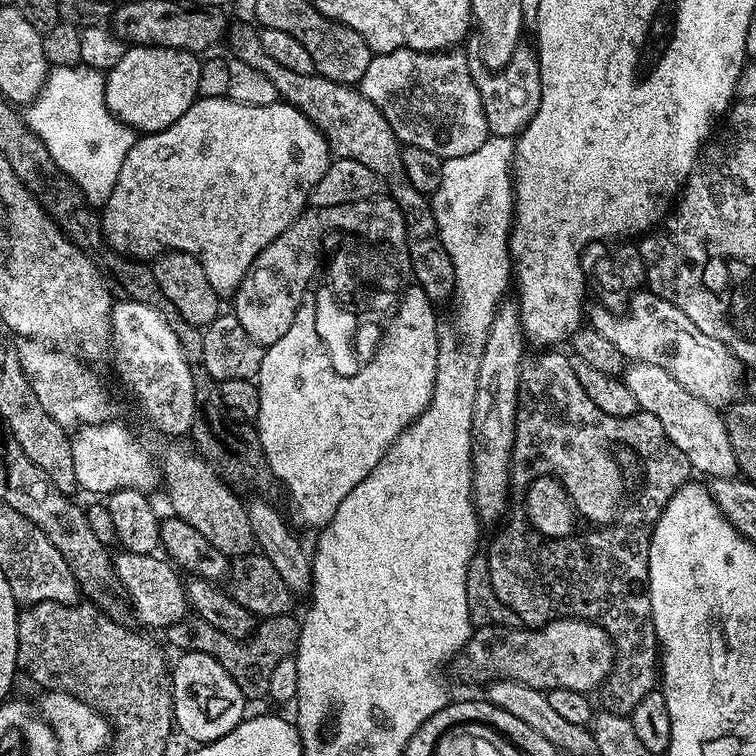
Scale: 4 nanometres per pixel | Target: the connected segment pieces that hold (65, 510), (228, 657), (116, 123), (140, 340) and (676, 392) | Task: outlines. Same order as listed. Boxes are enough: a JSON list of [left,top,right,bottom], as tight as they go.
[[4,479,126,621],[166,614,301,701],[26,64,138,206],[111,300,198,438],[622,362,736,477]]

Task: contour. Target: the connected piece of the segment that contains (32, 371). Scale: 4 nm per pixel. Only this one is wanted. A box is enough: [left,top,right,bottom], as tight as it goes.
[18,342,109,426]

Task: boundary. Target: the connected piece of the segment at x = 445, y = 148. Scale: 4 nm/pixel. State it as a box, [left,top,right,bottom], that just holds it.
[358,48,490,160]

